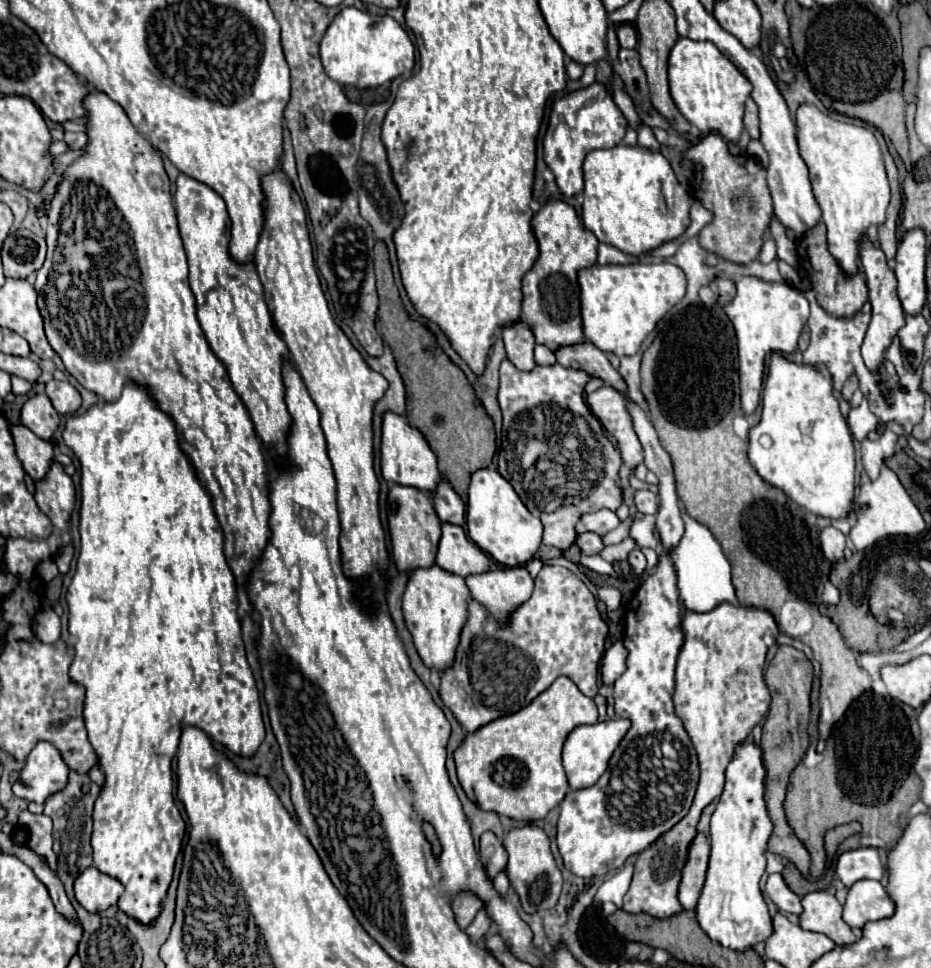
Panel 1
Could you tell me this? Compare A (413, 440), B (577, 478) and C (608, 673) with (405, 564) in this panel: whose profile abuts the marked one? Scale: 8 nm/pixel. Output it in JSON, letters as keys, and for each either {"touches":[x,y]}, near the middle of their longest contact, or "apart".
{"A":{"touches":[411,486]},"B":"apart","C":"apart"}

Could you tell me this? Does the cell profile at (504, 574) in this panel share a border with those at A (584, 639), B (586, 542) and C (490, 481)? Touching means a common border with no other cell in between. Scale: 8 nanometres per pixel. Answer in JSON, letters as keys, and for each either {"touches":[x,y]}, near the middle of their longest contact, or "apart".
{"A":{"touches":[511,612]},"B":"apart","C":{"touches":[512,566]}}

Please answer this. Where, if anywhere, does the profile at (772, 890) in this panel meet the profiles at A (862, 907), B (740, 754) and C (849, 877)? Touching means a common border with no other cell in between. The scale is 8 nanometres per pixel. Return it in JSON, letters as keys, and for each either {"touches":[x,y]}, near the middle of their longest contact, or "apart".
{"A":"apart","B":{"touches":[762,889]},"C":"apart"}

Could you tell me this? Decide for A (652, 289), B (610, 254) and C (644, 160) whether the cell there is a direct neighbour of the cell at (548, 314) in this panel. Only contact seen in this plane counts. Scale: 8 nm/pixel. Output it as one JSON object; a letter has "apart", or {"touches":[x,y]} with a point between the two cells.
{"A":{"touches":[579,298]},"B":{"touches":[597,253]},"C":{"touches":[588,230]}}

